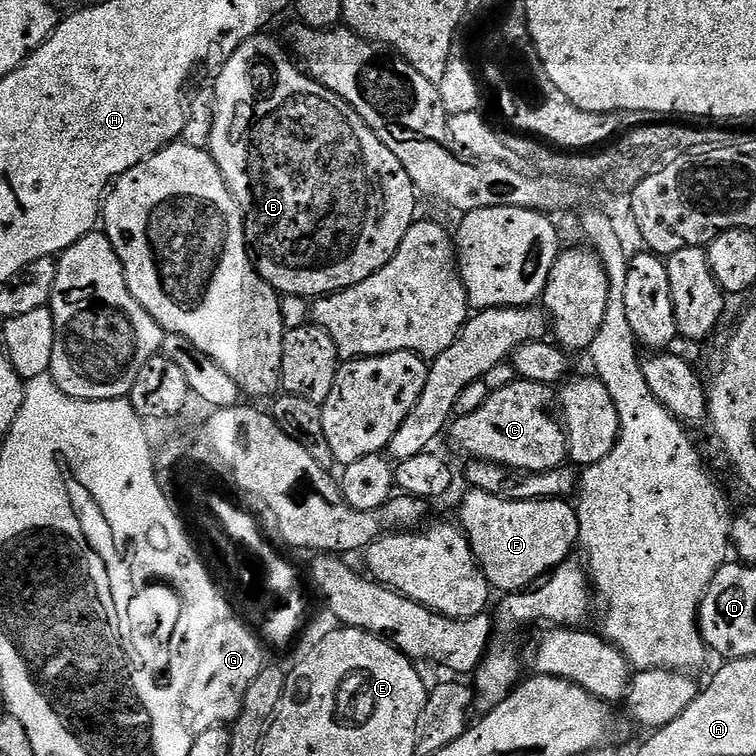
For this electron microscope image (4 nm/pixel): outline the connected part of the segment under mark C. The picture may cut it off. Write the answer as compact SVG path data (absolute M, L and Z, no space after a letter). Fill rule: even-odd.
M521 378L513 379L511 384L502 386L501 388L489 391L486 402L482 402L482 406L478 406L478 410L474 410L474 414L466 414L465 416L456 416L451 421L450 433L452 432L452 444L460 452L465 452L465 457L474 460L489 460L495 464L501 464L507 468L512 468L515 472L545 472L546 470L554 470L555 468L565 467L568 460L568 443L566 442L566 434L564 433L564 425L555 415L554 417L548 413L548 407L554 404L554 392L549 385L538 381L523 380Z

